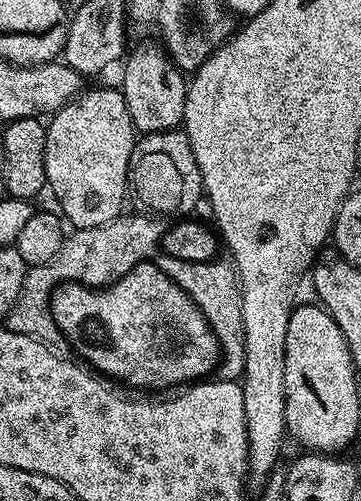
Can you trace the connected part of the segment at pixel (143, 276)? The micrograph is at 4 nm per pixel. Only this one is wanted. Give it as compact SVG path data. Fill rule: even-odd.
M149 259L144 261L144 267L136 265L129 273L122 275L122 279L99 291L76 281L63 281L48 296L48 310L62 335L69 339L74 339L74 331L85 328L84 321L97 321L108 336L103 346L112 355L112 361L108 363L118 365L118 371L112 371L111 380L116 383L125 381L133 390L144 391L142 377L144 373L150 373L154 355L160 355L168 343L174 343L172 335L176 325L184 323L190 311L197 313L200 308L189 299L186 291L182 291L182 287L178 287L178 283L171 281L160 270L155 260Z

